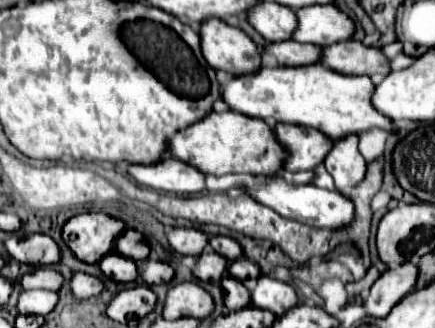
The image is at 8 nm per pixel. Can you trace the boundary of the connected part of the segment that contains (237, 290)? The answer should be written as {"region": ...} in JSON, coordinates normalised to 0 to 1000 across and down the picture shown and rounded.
{"region":[[[513,845],[508,875],[513,875],[513,924],[522,942],[545,948],[545,942],[559,942],[572,930],[572,887],[563,881],[563,869],[549,851]]]}

